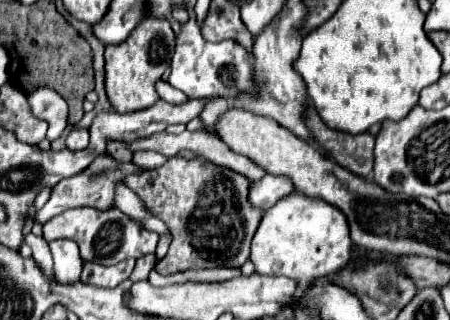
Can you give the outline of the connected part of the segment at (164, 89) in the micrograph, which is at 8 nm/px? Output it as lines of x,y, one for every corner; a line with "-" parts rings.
156,81
156,93
160,95
160,99
162,101
168,101
168,103
182,103
182,101
170,101
170,99
186,99
188,101
188,97
184,97
184,93
180,93
178,89
172,89
166,81

